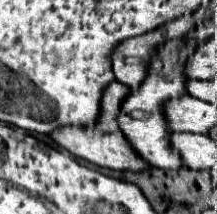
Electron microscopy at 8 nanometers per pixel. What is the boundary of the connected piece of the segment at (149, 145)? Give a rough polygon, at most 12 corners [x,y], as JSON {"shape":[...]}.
{"shape":[[167,41],[119,113],[135,151],[181,169],[165,101],[187,95],[185,65],[201,41]]}

